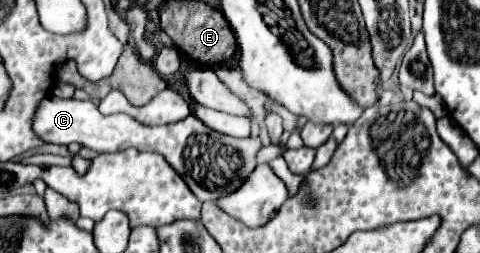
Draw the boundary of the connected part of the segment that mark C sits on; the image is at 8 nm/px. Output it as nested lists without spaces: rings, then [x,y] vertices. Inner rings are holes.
[[[50,95],[48,99],[40,103],[36,111],[36,119],[34,119],[34,129],[48,143],[70,145],[76,141],[98,153],[116,153],[116,151],[126,151],[130,147],[138,151],[160,153],[168,161],[168,165],[188,183],[188,187],[196,193],[200,201],[220,199],[224,193],[236,191],[258,165],[256,155],[262,149],[260,137],[234,139],[234,137],[218,135],[210,127],[204,127],[202,121],[194,115],[188,115],[186,119],[170,123],[170,125],[148,127],[126,113],[102,115],[92,101],[60,99],[54,95]],[[198,149],[204,149],[204,151],[198,151]]]

